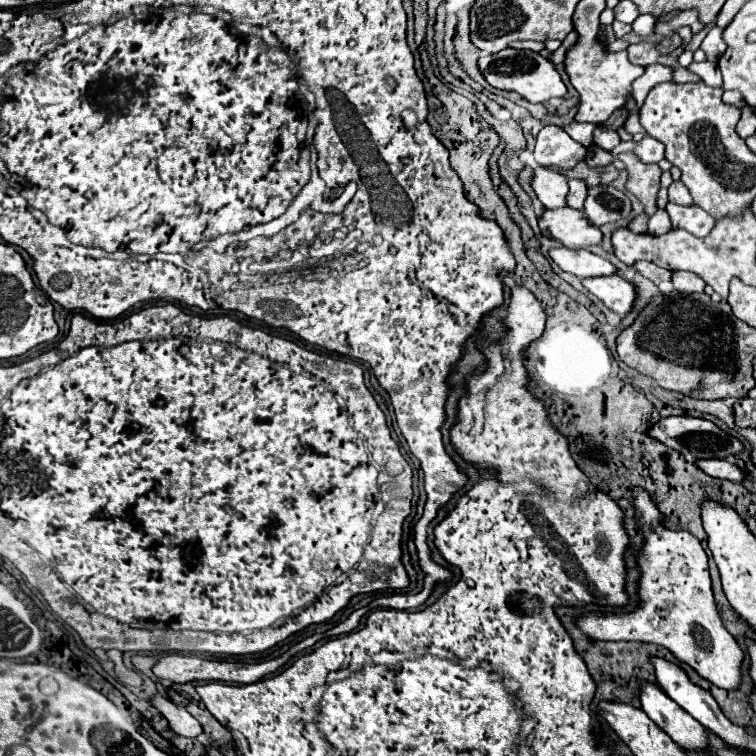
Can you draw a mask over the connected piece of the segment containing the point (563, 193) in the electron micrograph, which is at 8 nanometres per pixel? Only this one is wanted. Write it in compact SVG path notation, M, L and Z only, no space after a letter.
M536 168L532 180L534 192L544 204L544 208L564 208L568 196L568 182L558 170L552 168Z

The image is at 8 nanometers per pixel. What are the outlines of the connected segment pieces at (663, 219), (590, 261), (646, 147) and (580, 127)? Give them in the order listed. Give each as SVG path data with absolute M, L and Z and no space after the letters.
M658 208L656 214L648 221L648 234L658 236L658 234L666 234L672 228L670 218L663 209Z
M554 248L550 250L550 258L564 270L578 278L596 278L596 276L612 276L616 274L614 264L596 256L588 250L568 250L568 248Z
M644 136L640 142L628 140L628 142L620 142L612 154L618 156L622 152L634 152L642 162L660 162L664 158L664 144L654 140L652 136Z
M572 122L572 124L568 124L564 130L576 140L576 142L580 142L582 146L590 146L592 144L592 132L594 132L594 128L596 128L596 124L578 124L578 122Z

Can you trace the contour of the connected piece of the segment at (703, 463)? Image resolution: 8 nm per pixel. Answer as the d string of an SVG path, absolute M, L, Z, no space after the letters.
M696 460L696 464L712 478L732 480L732 482L740 482L740 478L744 478L744 470L732 466L732 462L728 460Z

